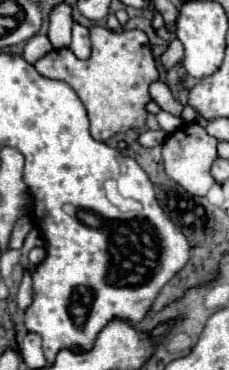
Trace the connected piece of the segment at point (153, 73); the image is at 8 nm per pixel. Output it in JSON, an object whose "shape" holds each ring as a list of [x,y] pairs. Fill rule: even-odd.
{"shape":[[[95,25],[91,27],[91,43],[93,53],[85,61],[77,59],[69,49],[53,49],[35,63],[35,69],[47,79],[65,81],[77,93],[87,109],[93,139],[107,141],[119,131],[145,127],[145,105],[151,101],[147,87],[159,79],[147,35],[139,29],[115,33]]]}

